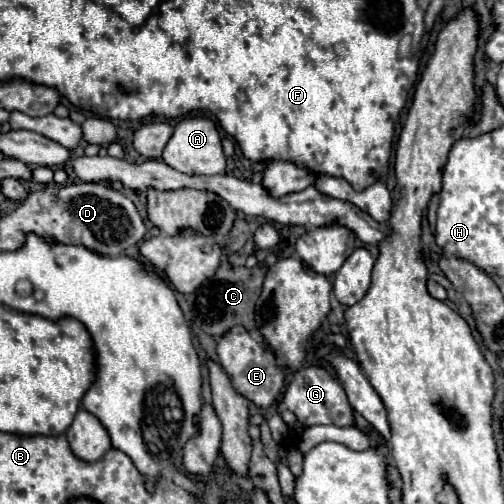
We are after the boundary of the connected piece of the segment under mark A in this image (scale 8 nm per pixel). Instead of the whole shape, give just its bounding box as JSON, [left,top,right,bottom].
[162,116,226,174]

